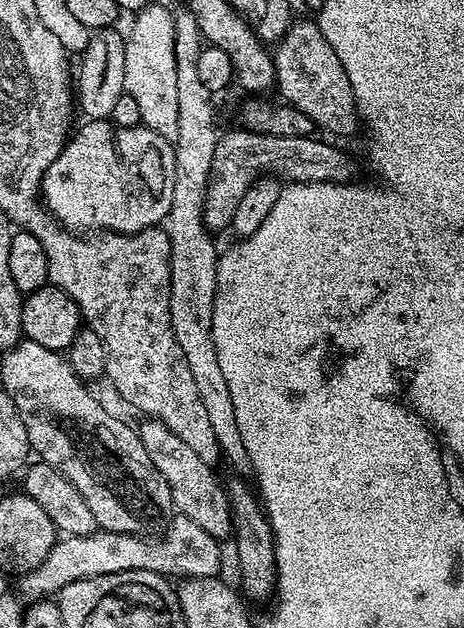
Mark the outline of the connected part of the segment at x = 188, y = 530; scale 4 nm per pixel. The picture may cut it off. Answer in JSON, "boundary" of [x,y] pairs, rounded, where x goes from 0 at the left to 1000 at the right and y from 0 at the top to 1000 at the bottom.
{"boundary":[[[390,818],[377,823],[351,854],[287,854],[274,847],[213,844],[190,854],[134,854],[119,858],[103,889],[45,919],[47,943],[65,949],[63,952],[108,952],[131,936],[166,924],[224,914],[259,914],[276,908],[343,911],[360,920],[468,919],[478,904],[472,861],[457,850],[448,850],[448,844],[431,844],[431,838],[414,831],[414,825]]]}

